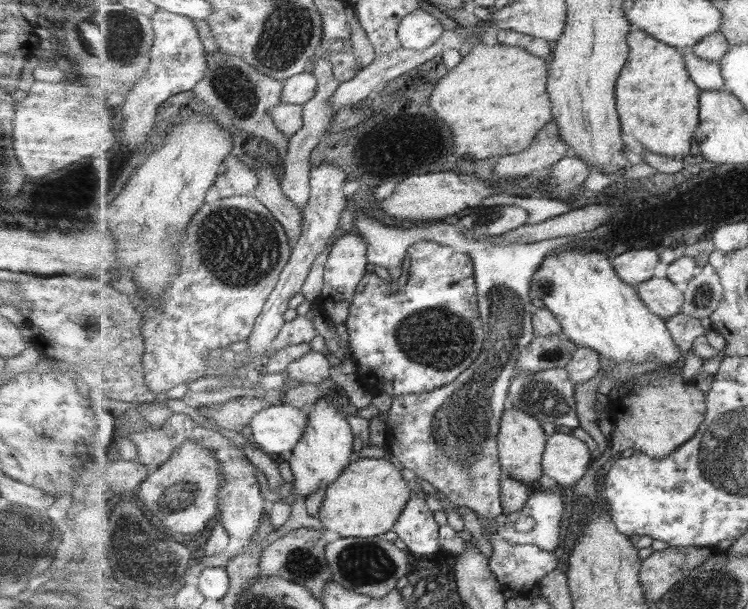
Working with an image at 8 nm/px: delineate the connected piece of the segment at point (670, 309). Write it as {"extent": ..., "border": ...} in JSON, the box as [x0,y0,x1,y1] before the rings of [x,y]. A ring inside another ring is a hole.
{"extent":[636,275,685,319],"border":[[[665,275],[654,276],[636,288],[641,300],[661,318],[668,319],[681,313],[681,307],[685,305],[684,293]]]}

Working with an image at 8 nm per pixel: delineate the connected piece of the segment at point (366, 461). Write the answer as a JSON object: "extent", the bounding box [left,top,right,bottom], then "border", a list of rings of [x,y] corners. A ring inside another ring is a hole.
{"extent":[318,458,412,538],"border":[[[355,458],[343,474],[325,490],[318,516],[327,530],[343,538],[373,538],[395,527],[412,496],[411,483],[385,458]]]}

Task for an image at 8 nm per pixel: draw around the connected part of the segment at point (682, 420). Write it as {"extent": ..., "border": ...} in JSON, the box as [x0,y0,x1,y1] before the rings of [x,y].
{"extent":[612,370,708,460],"border":[[[682,370],[671,375],[646,373],[635,378],[633,388],[619,399],[625,414],[631,417],[617,420],[612,445],[614,455],[619,455],[627,448],[633,448],[635,452],[645,452],[657,460],[667,458],[671,452],[687,444],[700,431],[708,411],[706,392],[685,382]]]}

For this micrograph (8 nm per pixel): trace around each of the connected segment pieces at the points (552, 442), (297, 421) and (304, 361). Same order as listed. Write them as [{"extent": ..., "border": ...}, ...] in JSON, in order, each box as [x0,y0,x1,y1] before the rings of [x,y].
[{"extent":[542,432,595,490],"border":[[[554,432],[548,436],[542,464],[545,475],[569,490],[587,474],[593,460],[595,455],[583,440],[571,433]]]},{"extent":[250,404,309,454],"border":[[[289,404],[267,407],[253,417],[250,424],[255,444],[265,452],[289,454],[307,431],[309,409]]]},{"extent":[286,352,329,384],"border":[[[311,352],[286,368],[293,384],[319,384],[329,379],[329,360],[321,352]]]}]

